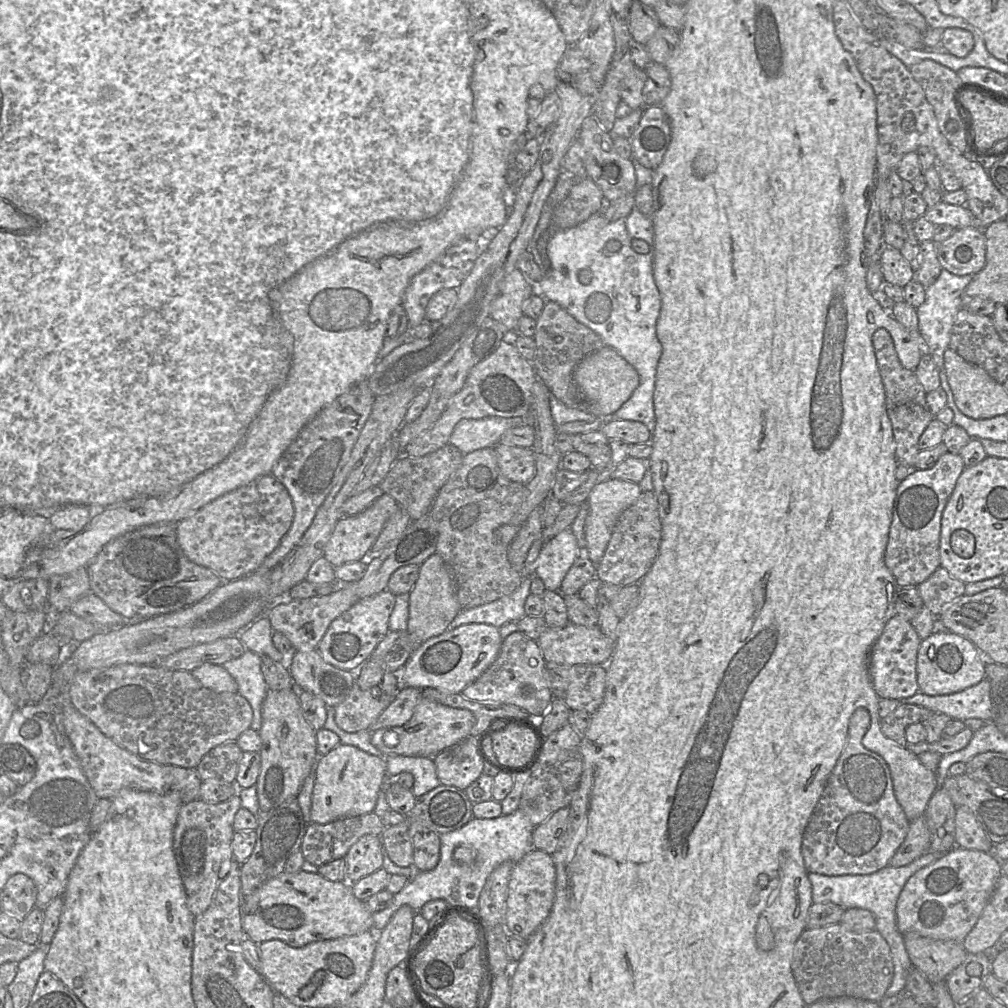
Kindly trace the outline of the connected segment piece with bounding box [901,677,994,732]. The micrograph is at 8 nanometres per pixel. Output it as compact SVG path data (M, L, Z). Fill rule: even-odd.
M984 677L979 683L960 692L930 696L917 692L901 702L925 707L934 713L948 715L963 721L973 732L985 722L993 721L994 707L990 696L990 683Z

